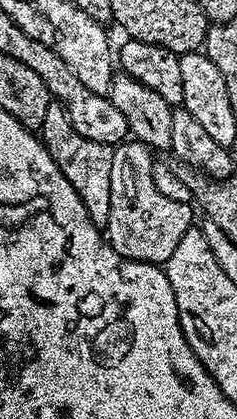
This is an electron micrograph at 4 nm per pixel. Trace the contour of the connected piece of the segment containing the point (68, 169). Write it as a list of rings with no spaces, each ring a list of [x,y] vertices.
[[[55,100],[47,107],[47,115],[43,118],[39,136],[51,159],[55,159],[59,171],[63,171],[67,183],[75,187],[75,195],[83,199],[83,207],[87,207],[89,218],[98,227],[108,226],[111,215],[111,159],[114,146],[95,143],[95,139],[79,135],[79,131],[75,131],[71,124],[67,111]]]

